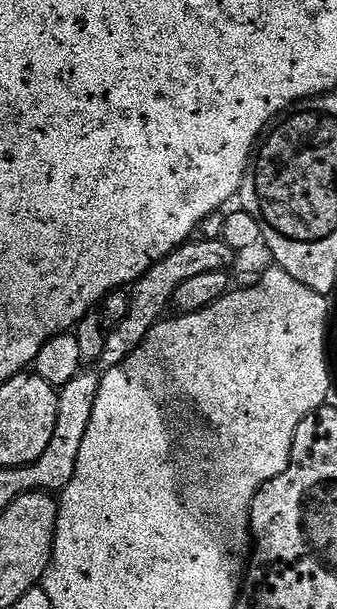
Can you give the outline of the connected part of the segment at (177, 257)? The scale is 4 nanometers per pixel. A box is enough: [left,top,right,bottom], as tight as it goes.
[100,238,236,369]

